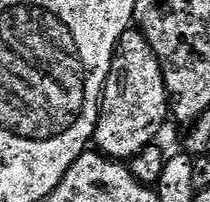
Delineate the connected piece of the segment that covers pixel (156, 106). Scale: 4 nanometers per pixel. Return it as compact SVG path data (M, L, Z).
M131 27L121 35L106 79L94 131L95 146L111 158L128 161L140 149L155 142L154 137L169 115L169 95L162 63L155 57L154 50L141 31Z

